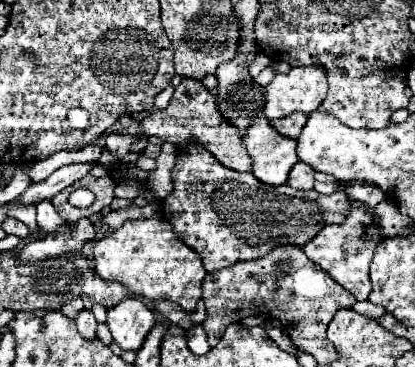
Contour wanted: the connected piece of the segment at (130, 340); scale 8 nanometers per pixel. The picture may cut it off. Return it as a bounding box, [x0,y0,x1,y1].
[107,297,155,351]

